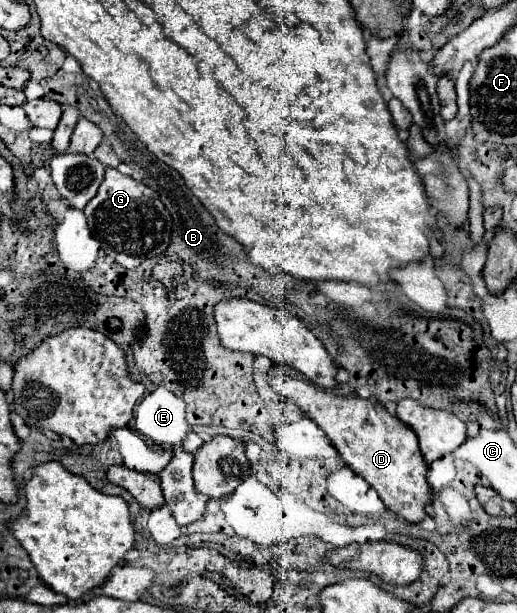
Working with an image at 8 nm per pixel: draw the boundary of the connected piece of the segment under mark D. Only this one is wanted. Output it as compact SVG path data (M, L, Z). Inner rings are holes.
M275 376L271 386L295 402L301 412L311 418L331 440L343 462L369 482L385 502L389 510L407 522L421 522L425 518L425 506L431 500L429 484L425 480L427 462L423 460L417 444L417 436L401 420L391 416L381 404L373 404L371 398L361 396L335 396L311 382L291 376Z

